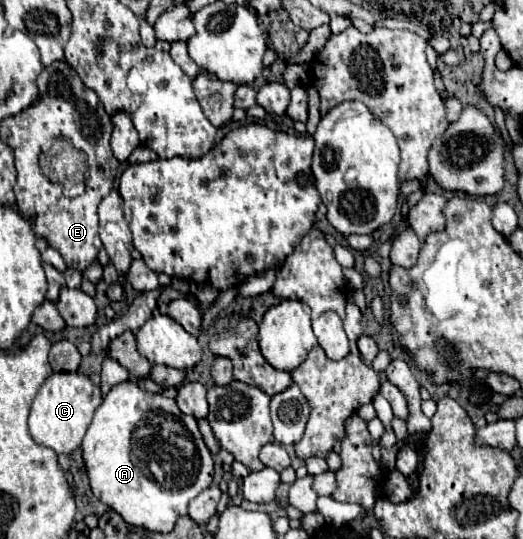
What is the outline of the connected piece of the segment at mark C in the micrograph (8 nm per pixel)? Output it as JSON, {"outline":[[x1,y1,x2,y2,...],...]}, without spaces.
{"outline":[[53,373,43,387,39,389,29,415,29,431,31,437,51,447,55,453,69,455,73,449,77,449,83,441,83,435,101,405,101,391,97,385,91,383,91,379,83,373]]}

